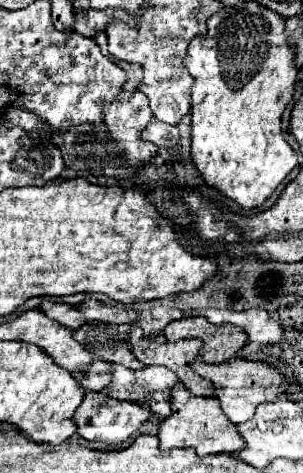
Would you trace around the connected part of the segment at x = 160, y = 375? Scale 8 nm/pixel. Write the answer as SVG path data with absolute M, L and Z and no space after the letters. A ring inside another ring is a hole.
M113 364L113 382L103 394L149 408L151 414L163 418L165 412L169 412L169 396L175 384L179 384L177 376L163 366L129 370L121 364Z

